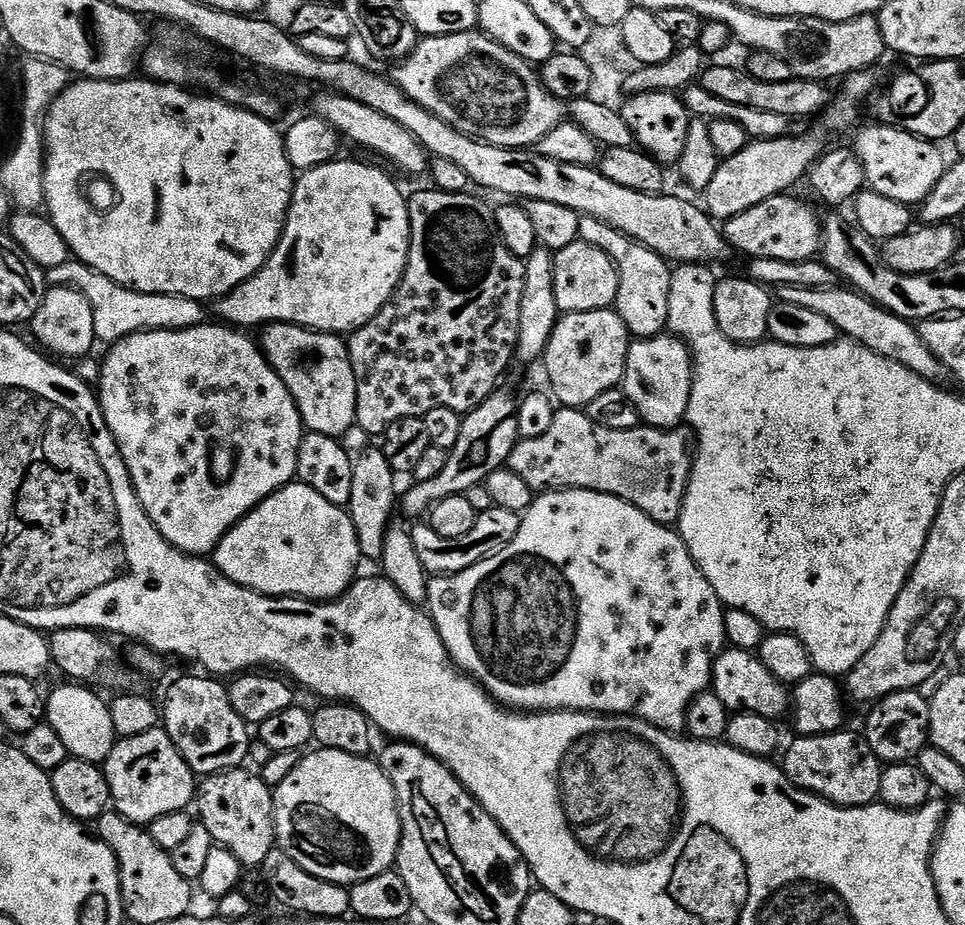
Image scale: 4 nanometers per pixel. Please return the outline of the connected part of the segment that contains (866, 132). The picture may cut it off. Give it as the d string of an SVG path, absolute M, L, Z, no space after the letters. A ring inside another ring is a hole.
M877 123L875 127L862 129L854 145L855 156L864 167L867 187L893 202L909 206L923 204L930 190L938 186L946 167L944 156L940 153L941 145L887 124Z

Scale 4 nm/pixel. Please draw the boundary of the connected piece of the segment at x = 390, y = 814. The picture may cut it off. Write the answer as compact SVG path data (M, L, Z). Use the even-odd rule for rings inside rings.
M320 748L315 751L316 752L309 751L307 755L301 759L299 766L294 770L290 770L288 777L274 790L276 839L278 846L287 856L294 858L294 862L298 862L298 866L302 866L302 870L306 870L326 882L351 886L362 882L366 878L374 878L378 874L389 871L389 869L395 865L396 855L400 849L400 803L396 800L396 791L390 782L390 778L381 770L379 763L368 756L342 754L342 750L330 750L329 748Z

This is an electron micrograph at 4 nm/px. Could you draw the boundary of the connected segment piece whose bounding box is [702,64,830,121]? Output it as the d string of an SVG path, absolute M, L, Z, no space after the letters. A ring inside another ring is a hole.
M716 64L705 67L702 83L714 98L723 98L726 102L734 102L734 106L750 106L750 110L766 110L770 114L782 114L793 121L803 116L816 116L825 111L830 103L830 92L818 80L797 80L786 82L758 82L743 67L731 68L728 64Z

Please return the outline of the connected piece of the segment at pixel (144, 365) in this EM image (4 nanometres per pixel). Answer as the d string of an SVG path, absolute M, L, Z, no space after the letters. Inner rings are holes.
M205 322L186 330L135 332L111 345L107 349L108 357L103 357L100 365L98 381L100 409L106 426L126 462L126 470L132 479L136 497L140 499L140 505L144 507L150 522L154 522L154 526L160 531L162 538L166 538L166 542L170 542L174 548L185 552L188 556L204 558L215 553L224 535L243 516L249 516L260 503L273 496L279 488L285 488L287 484L296 480L298 446L302 442L306 429L300 420L298 406L294 402L290 390L286 390L282 378L278 378L278 374L264 357L259 343L248 336L251 335L220 322Z

